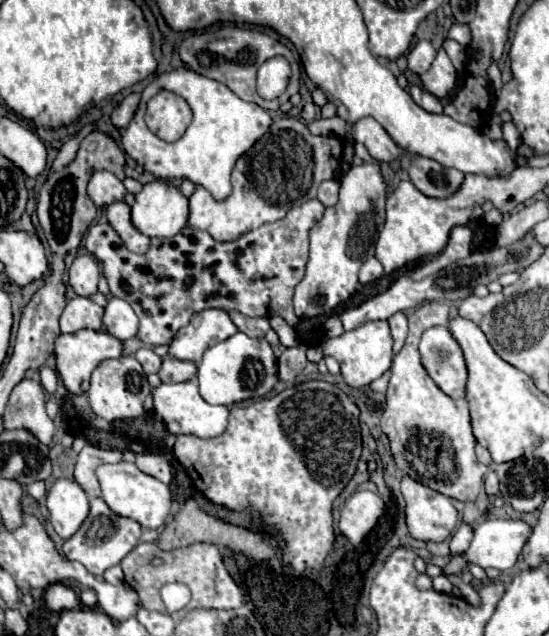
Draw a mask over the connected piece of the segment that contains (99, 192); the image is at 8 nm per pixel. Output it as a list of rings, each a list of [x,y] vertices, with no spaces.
[[[96,171],[88,183],[88,195],[100,207],[106,207],[114,201],[124,199],[124,193],[126,189],[122,181],[108,171]]]

